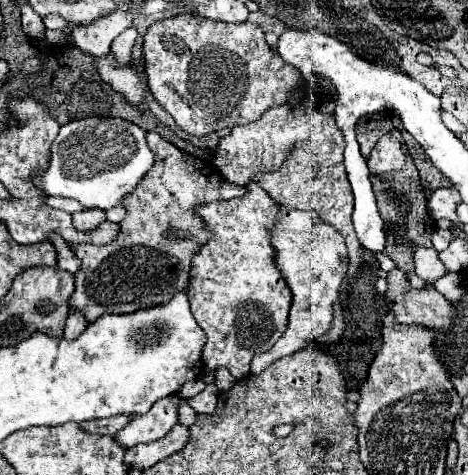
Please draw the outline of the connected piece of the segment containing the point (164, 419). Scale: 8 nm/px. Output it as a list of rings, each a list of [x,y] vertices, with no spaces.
[[[170,395],[162,401],[156,401],[148,413],[132,419],[122,431],[116,433],[114,439],[124,447],[158,441],[160,437],[170,433],[174,423],[178,423],[178,401],[178,395]]]

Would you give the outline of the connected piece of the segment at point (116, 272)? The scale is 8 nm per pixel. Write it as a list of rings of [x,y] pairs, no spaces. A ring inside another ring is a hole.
[[[148,131],[146,135],[156,161],[136,185],[134,193],[122,199],[122,207],[128,211],[120,225],[122,233],[108,245],[74,245],[74,253],[82,259],[82,267],[74,275],[76,289],[70,297],[70,311],[80,311],[86,321],[96,321],[106,313],[134,313],[164,305],[174,293],[186,293],[192,257],[196,249],[206,245],[212,237],[202,217],[196,215],[196,209],[204,203],[226,201],[248,193],[246,187],[228,183],[218,175],[218,169],[180,151],[158,133]]]

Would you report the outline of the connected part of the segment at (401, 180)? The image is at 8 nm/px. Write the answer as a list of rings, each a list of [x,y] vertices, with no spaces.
[[[408,159],[404,171],[386,173],[386,175],[378,175],[378,177],[372,175],[370,179],[372,179],[378,211],[388,223],[388,249],[386,249],[386,253],[396,265],[400,265],[400,269],[414,271],[414,265],[412,265],[414,253],[408,247],[408,243],[414,241],[420,247],[432,247],[430,237],[436,231],[436,221],[430,217],[430,213],[426,209],[426,193],[424,193],[424,187],[420,185],[418,169],[414,167],[412,159]]]

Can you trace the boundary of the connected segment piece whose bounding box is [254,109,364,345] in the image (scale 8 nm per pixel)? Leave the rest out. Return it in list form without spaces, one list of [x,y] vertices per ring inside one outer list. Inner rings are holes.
[[[318,109],[308,111],[308,116],[312,122],[312,137],[306,143],[296,145],[296,149],[288,155],[288,159],[284,161],[284,165],[278,171],[272,173],[262,173],[258,177],[254,177],[254,181],[278,203],[278,205],[286,205],[290,209],[306,209],[306,211],[316,211],[320,215],[320,219],[328,225],[332,225],[338,233],[344,235],[346,239],[346,247],[348,247],[348,261],[350,261],[350,269],[346,273],[346,279],[342,283],[338,301],[334,303],[334,321],[332,327],[326,335],[318,337],[320,345],[330,345],[334,341],[340,341],[342,333],[344,333],[344,315],[342,315],[342,297],[346,297],[346,289],[350,279],[354,279],[354,273],[358,273],[358,269],[362,269],[364,265],[364,251],[362,245],[358,243],[358,237],[354,233],[352,227],[352,209],[354,209],[354,199],[352,199],[352,189],[350,183],[346,179],[346,169],[344,169],[344,161],[342,161],[342,149],[344,149],[344,137],[338,131],[334,117],[326,117],[322,115]]]

